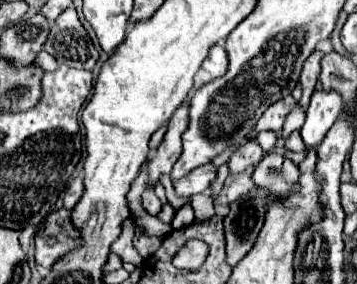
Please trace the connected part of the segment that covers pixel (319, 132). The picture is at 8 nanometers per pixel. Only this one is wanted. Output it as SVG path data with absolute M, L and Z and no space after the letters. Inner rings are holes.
M317 89L317 93L311 97L311 103L307 109L307 119L305 119L303 127L299 129L307 149L315 149L323 141L325 133L331 129L331 125L339 117L339 113L341 113L339 93L335 93L335 91L325 93L323 89Z

